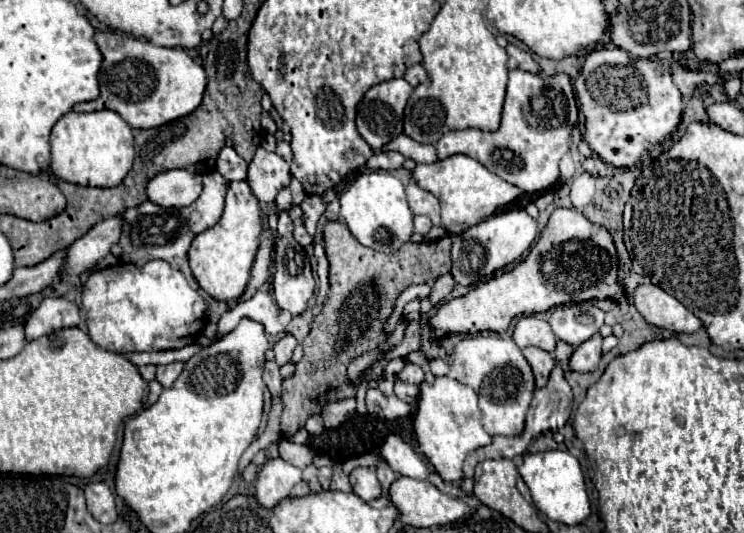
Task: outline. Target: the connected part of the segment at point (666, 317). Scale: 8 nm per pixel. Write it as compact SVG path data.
M645 283L635 289L635 307L649 325L661 329L695 333L701 327L701 321L691 311L687 311L675 297L667 295L653 283Z

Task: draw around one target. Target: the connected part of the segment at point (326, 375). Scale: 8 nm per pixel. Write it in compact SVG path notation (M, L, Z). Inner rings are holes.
M329 221L323 235L325 235L325 253L327 253L327 259L329 259L329 265L331 265L331 271L329 271L329 283L331 283L329 301L325 303L323 311L315 317L311 333L303 341L303 359L297 363L293 377L283 381L281 433L287 439L293 433L297 433L297 429L305 427L305 421L311 415L319 415L325 409L327 403L353 399L357 395L357 387L365 379L365 373L359 379L351 381L347 377L347 367L359 355L381 347L391 337L391 333L385 333L383 327L385 327L385 321L389 319L389 315L393 313L395 301L401 295L401 291L409 285L415 285L415 283L433 283L435 279L449 273L449 269L451 269L451 257L449 257L451 237L443 237L443 239L421 243L421 245L419 243L407 243L401 251L397 251L393 255L385 255L385 253L377 253L373 249L365 249L349 233L347 225L337 223L337 221Z

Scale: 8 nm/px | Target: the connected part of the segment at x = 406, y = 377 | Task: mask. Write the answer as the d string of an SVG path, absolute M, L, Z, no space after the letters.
M407 363L403 367L403 371L397 375L397 379L401 383L415 383L415 385L421 385L423 383L423 369L419 365L413 365L413 363Z

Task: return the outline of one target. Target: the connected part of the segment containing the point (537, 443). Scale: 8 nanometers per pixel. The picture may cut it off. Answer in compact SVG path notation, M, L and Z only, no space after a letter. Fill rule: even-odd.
M541 435L541 437L537 437L537 439L529 445L529 451L531 451L531 453L549 451L549 449L557 449L557 443L555 443L553 437L549 437L549 435Z

